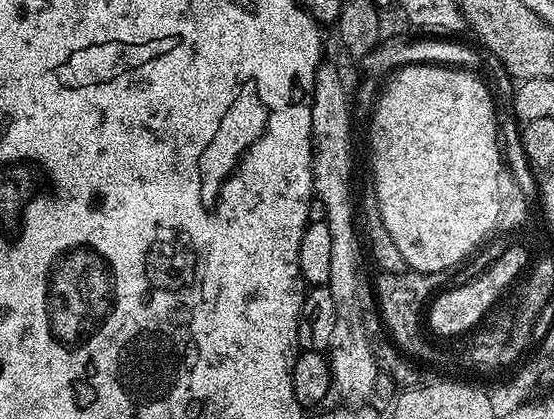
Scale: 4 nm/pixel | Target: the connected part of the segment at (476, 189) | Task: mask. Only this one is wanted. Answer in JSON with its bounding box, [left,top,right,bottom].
[367,63,502,273]

